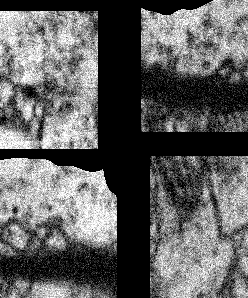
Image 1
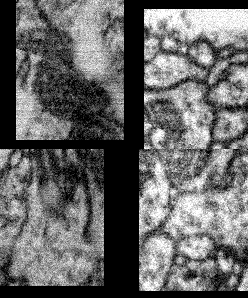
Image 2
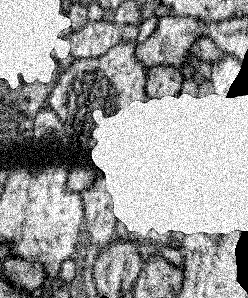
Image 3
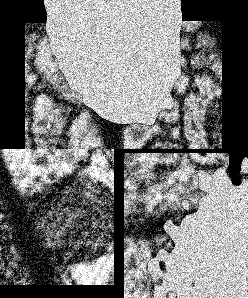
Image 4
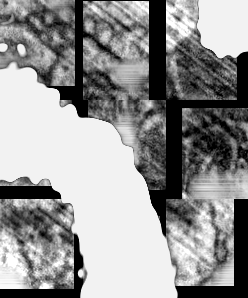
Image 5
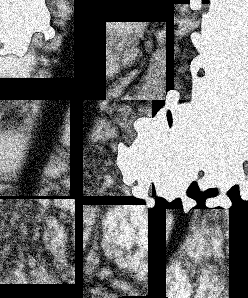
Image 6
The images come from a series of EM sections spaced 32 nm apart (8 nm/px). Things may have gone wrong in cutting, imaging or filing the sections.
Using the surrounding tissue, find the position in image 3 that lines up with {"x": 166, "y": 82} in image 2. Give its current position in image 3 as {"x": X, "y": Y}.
{"x": 96, "y": 50}

